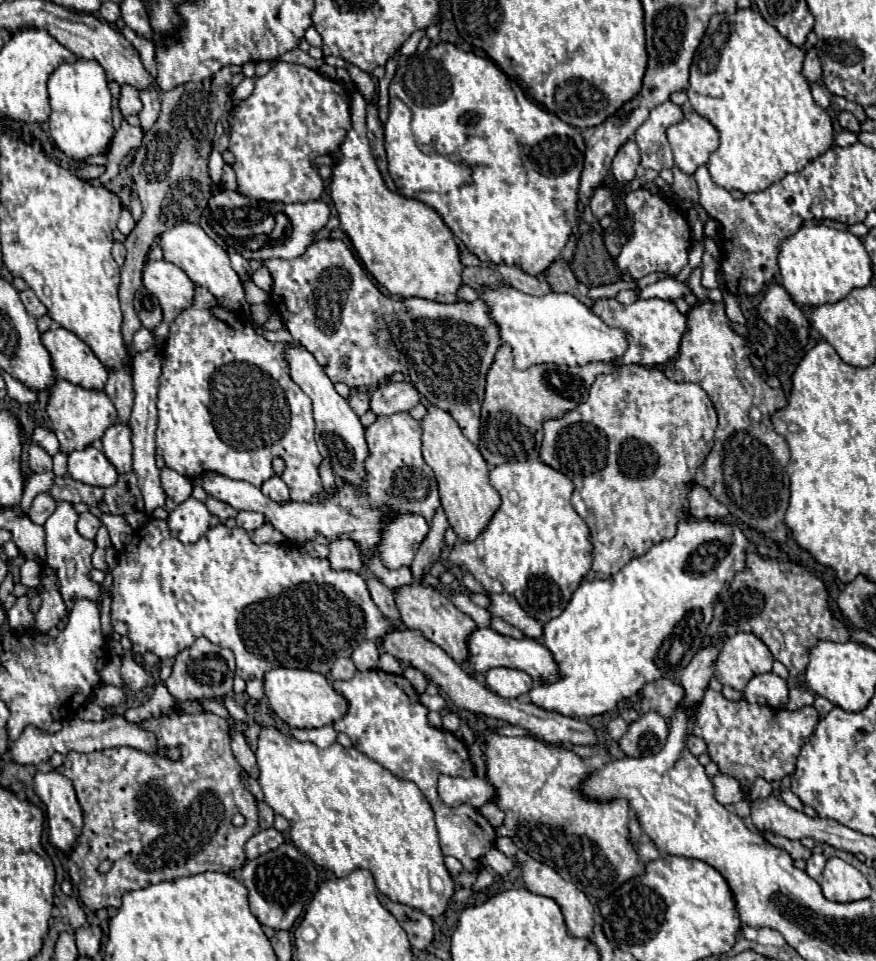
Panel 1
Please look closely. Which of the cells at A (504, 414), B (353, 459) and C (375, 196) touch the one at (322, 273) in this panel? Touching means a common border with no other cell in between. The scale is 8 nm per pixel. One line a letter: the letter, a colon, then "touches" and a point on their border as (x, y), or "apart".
A: touches (484, 391)
B: touches (318, 363)
C: touches (423, 299)

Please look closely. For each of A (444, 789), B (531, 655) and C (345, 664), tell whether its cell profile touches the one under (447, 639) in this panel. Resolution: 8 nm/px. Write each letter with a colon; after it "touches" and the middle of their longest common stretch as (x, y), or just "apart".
A: apart
B: touches (468, 651)
C: apart

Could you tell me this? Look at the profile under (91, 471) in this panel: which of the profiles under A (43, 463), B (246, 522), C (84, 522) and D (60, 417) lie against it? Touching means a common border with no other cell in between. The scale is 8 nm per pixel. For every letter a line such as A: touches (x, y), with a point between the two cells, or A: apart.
A: apart
B: apart
C: apart
D: touches (75, 450)

